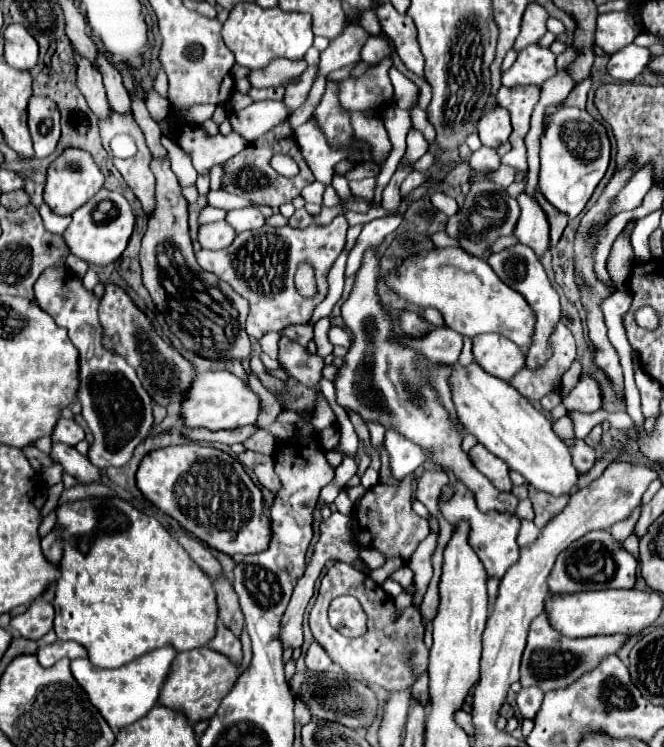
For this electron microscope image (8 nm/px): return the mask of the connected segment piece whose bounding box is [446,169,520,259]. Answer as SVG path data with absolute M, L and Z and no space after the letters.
M470 169L470 171L472 171L470 173L470 191L464 195L464 203L460 205L458 213L448 217L446 235L454 237L460 245L460 249L464 249L466 253L480 257L480 259L488 259L492 253L490 251L492 243L498 237L512 235L516 221L520 217L520 207L506 193L504 187L490 181L492 171L476 171L476 169Z

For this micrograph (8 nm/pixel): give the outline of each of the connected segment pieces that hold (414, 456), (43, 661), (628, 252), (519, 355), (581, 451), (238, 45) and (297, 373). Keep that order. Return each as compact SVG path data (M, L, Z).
M386 433L384 449L388 451L390 475L394 479L404 479L408 473L424 465L424 449L420 449L420 445L412 445L412 441L404 441L398 433Z
M56 641L52 645L44 645L36 651L38 663L42 667L52 667L56 661L68 657L68 659L78 659L78 657L86 657L86 649L80 643L74 641Z
M630 219L626 223L626 229L616 237L612 251L608 255L608 261L606 261L606 269L608 269L610 279L618 291L624 291L628 287L626 281L630 277L630 269L632 269L634 259L636 259L634 249L630 245L630 237L628 237L628 229L632 223L634 223L634 219Z
M476 335L472 353L486 373L504 381L510 381L526 361L524 351L504 335Z
M576 439L574 445L570 447L570 455L572 455L572 463L580 473L586 473L592 469L594 461L596 461L596 453L592 447L588 447L582 439Z
M238 3L232 11L230 17L226 19L224 27L222 27L222 37L228 45L228 49L234 53L236 63L246 67L246 69L260 69L264 65L268 65L268 61L276 59L276 57L284 57L284 59L292 59L292 61L300 61L306 51L312 47L312 17L308 13L286 13L278 7L274 9L262 9L256 3Z
M282 337L278 361L288 371L288 375L318 391L318 381L324 369L324 361L318 355L308 355L308 351L302 345L290 341L288 337Z

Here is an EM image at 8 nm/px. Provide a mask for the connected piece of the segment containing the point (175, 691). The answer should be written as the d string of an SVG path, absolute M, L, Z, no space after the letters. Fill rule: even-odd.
M208 647L184 651L184 653L178 653L178 657L174 659L172 671L162 687L158 701L172 709L184 711L190 723L198 723L198 721L210 719L216 713L222 699L232 691L238 677L240 677L238 665L232 659L224 657L222 653L216 653Z

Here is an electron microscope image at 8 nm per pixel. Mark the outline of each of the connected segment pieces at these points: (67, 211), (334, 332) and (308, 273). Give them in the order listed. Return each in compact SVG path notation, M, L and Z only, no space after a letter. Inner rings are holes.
M66 147L46 169L46 187L44 187L44 203L58 215L72 215L78 207L82 207L90 197L94 197L104 185L104 175L94 163L92 155L84 149Z
M332 327L332 329L330 329L330 343L348 349L350 343L352 343L352 339L350 339L350 333L348 333L348 331L342 331L342 329L338 329L338 327Z
M302 261L298 265L296 275L294 275L294 285L296 285L298 293L305 297L311 297L317 292L314 269L308 261Z

